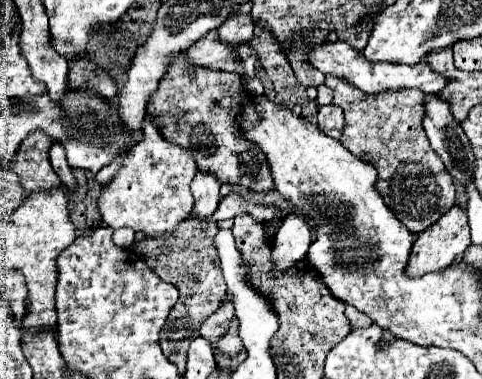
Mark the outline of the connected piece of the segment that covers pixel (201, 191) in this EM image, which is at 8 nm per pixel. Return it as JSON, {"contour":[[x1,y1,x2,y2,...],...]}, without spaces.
{"contour":[[209,173,195,175,195,179,191,183,191,191,195,197,193,215,197,219,205,219,205,217,213,215,213,211,217,209,217,203,219,203,219,189,221,189,221,183,213,175,209,175]]}

